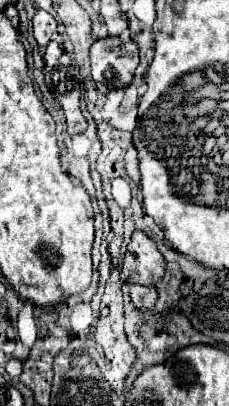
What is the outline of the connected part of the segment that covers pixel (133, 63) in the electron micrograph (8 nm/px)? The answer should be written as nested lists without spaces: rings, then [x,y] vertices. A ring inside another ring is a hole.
[[[103,37],[91,45],[91,75],[101,93],[127,87],[133,79],[133,71],[137,65],[139,65],[139,49],[133,39],[123,41],[121,37]]]

